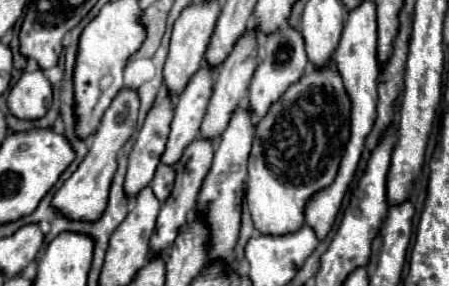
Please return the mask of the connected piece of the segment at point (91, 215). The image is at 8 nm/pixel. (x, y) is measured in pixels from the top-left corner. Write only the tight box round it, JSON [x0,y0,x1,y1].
[52,90,138,222]

